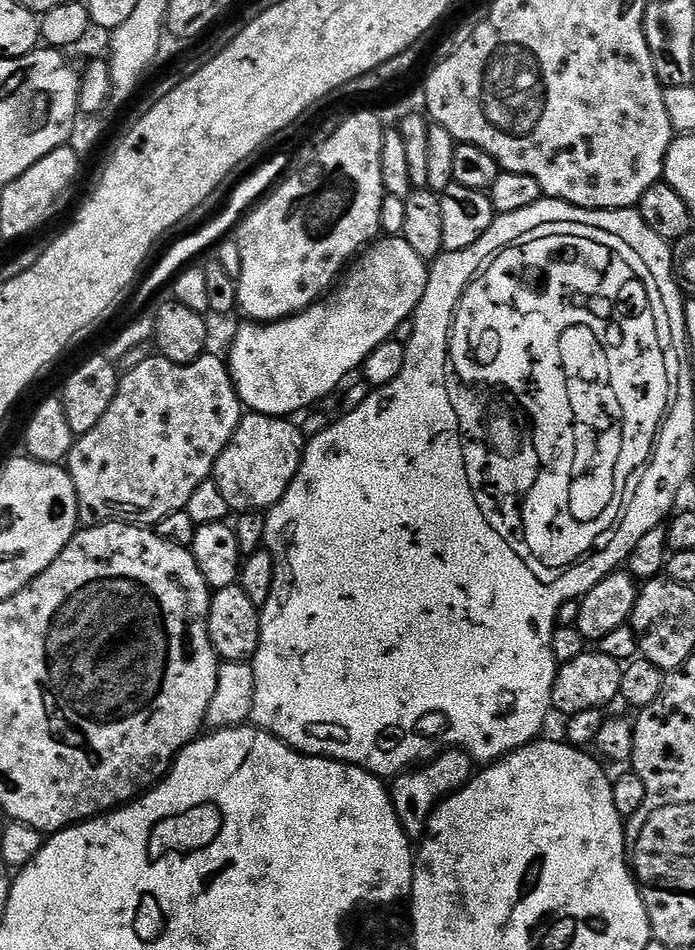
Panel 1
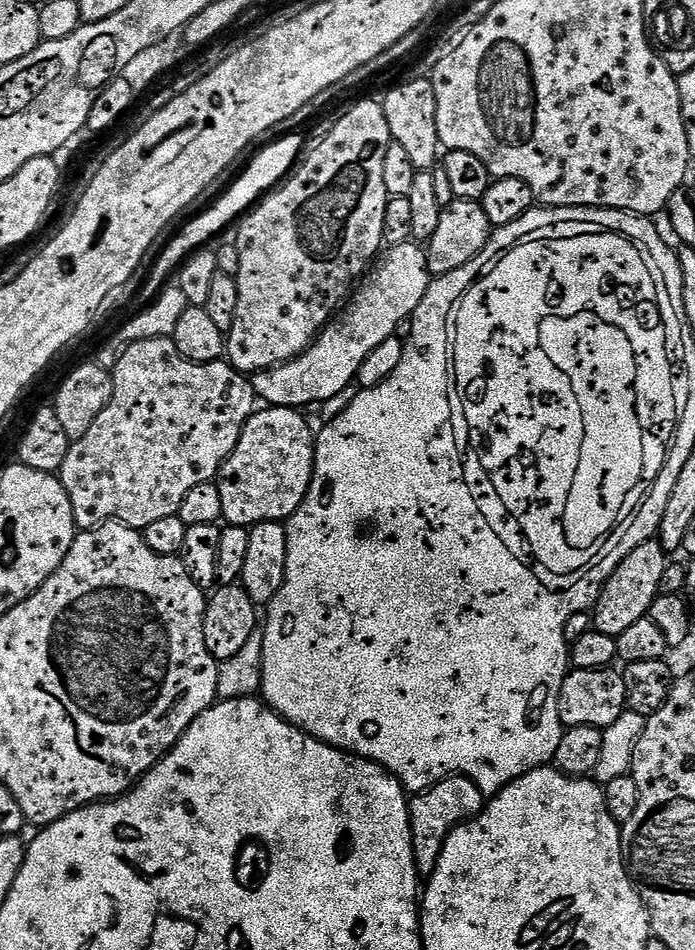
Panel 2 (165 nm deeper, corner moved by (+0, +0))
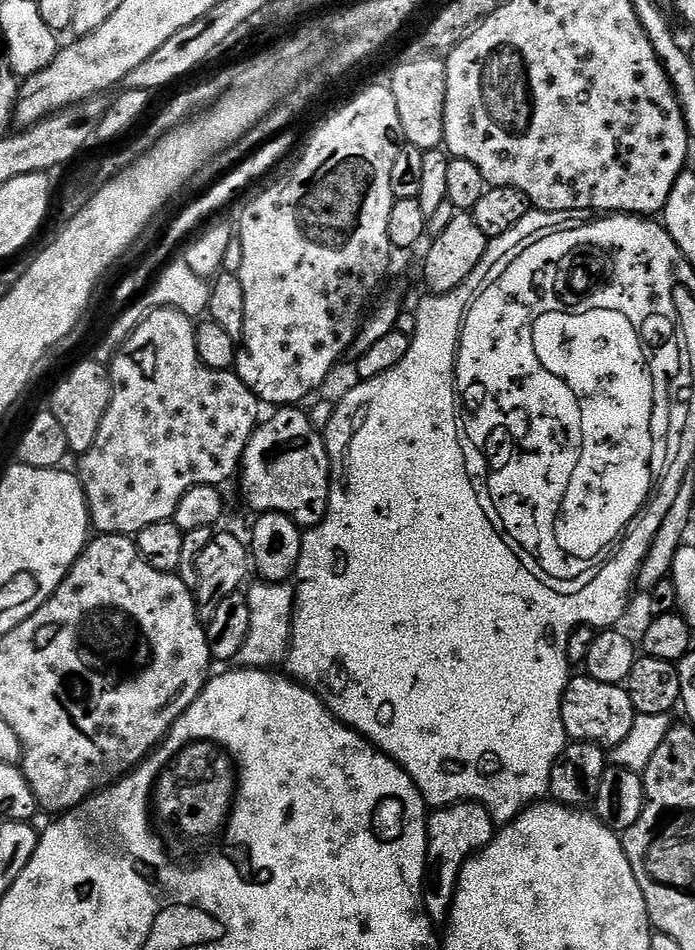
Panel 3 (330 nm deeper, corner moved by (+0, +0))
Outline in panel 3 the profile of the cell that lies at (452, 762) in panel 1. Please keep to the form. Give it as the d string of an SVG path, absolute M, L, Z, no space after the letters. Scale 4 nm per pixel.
M465 802L437 808L428 817L428 865L424 871L424 912L433 925L440 926L449 919L456 884L464 863L481 851L494 835L494 821L480 804Z

